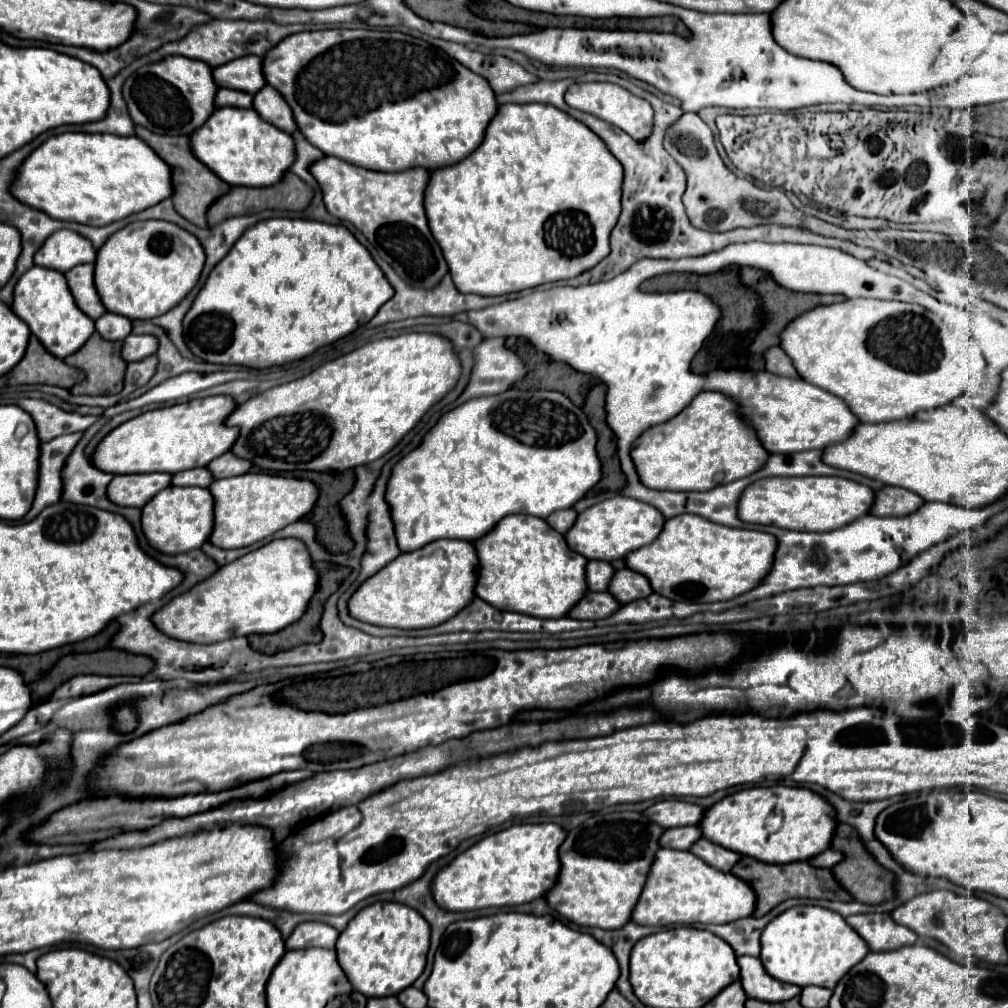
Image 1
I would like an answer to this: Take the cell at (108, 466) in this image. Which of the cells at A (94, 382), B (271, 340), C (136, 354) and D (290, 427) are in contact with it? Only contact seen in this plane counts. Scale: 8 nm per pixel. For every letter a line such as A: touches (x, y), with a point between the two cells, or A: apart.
A: apart
B: apart
C: apart
D: touches (232, 427)

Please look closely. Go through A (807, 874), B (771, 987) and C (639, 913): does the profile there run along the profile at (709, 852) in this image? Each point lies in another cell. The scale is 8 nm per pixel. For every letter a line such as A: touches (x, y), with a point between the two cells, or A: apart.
A: touches (734, 863)
B: apart
C: touches (706, 863)

